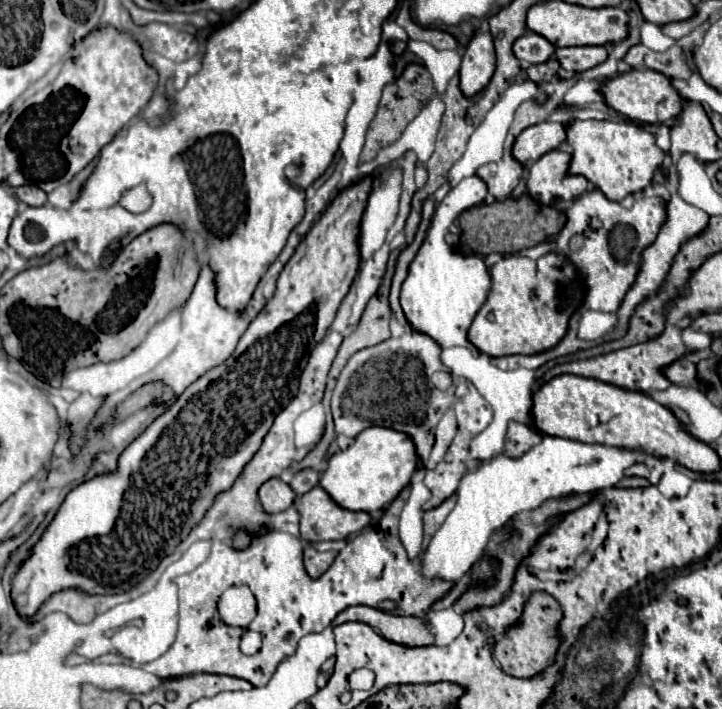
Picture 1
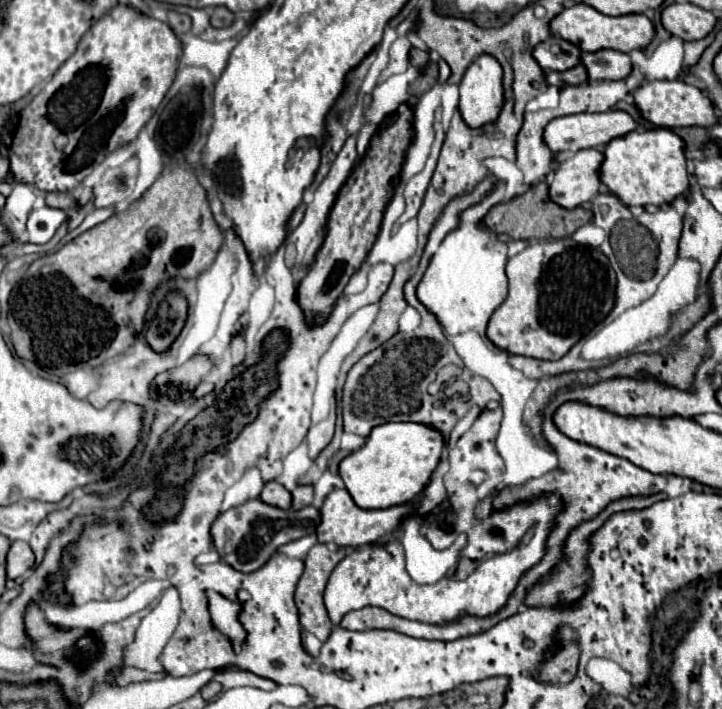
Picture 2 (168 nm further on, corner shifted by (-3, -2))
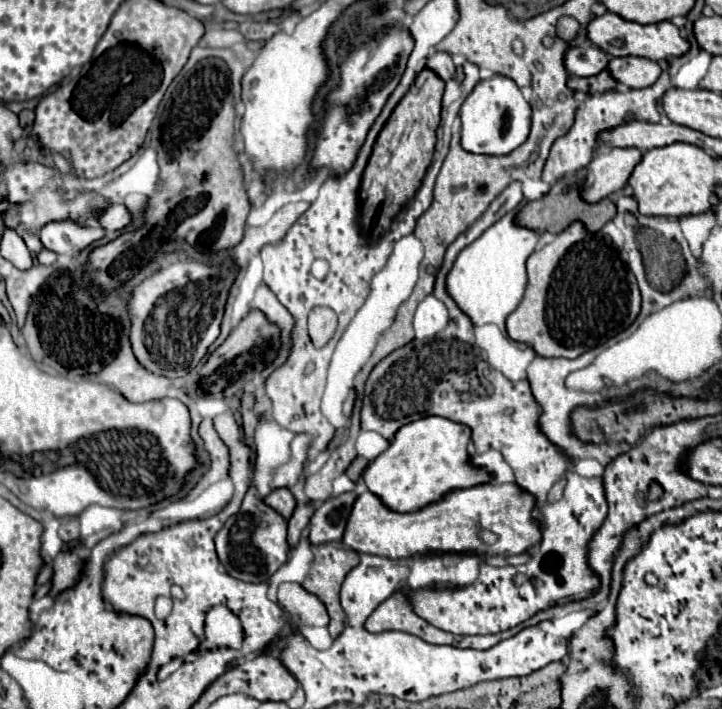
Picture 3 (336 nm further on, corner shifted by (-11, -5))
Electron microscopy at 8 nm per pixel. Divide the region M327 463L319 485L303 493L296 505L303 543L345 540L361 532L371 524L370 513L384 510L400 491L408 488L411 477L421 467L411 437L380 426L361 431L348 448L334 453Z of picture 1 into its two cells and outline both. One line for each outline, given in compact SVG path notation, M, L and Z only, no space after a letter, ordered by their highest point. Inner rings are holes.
M380 426L361 431L348 448L334 453L327 463L326 471L321 473L319 487L339 507L368 514L384 510L400 491L408 488L411 477L421 467L411 437Z
M319 485L303 493L296 509L300 513L299 538L307 544L317 541L345 540L370 526L372 521L371 515L364 511L350 511L339 507Z

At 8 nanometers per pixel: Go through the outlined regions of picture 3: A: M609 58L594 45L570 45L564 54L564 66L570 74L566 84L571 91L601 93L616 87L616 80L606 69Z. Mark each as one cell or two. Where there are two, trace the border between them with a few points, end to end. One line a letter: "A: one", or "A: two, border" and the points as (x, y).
A: two, border (606, 69), (602, 69), (595, 75), (570, 75)

